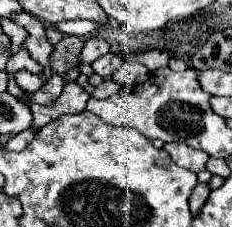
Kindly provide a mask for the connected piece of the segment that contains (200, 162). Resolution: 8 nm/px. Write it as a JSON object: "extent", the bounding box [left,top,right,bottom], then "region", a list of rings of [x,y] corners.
{"extent":[164,144,208,172],"region":[[[164,144],[164,150],[170,154],[170,158],[174,160],[174,164],[192,170],[192,172],[200,172],[206,168],[208,162],[208,154],[202,150],[194,150],[186,144]]]}

